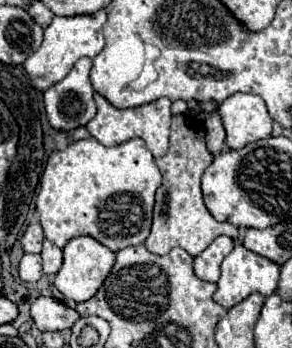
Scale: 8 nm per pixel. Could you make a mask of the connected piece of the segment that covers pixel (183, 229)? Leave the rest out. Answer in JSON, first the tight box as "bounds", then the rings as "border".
{"bounds":[145,114,239,257],"border":[[[171,114],[171,131],[169,137],[169,151],[167,155],[155,159],[161,175],[163,185],[155,195],[155,211],[153,211],[153,227],[145,241],[147,251],[155,255],[167,255],[173,247],[185,249],[191,257],[201,255],[213,239],[219,235],[227,235],[233,241],[239,239],[237,227],[231,223],[219,223],[203,205],[201,197],[201,175],[205,167],[213,161],[211,151],[205,145],[205,127],[199,119],[191,119],[187,115]]]}

